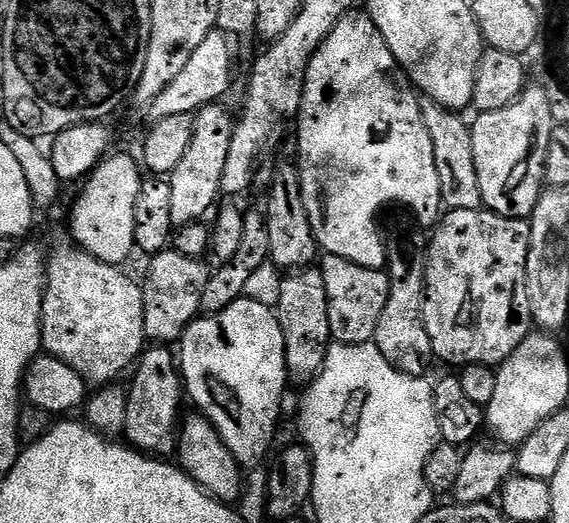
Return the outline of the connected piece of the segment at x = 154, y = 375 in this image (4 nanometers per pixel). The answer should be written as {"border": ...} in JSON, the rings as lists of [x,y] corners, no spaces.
{"border":[[[153,345],[142,354],[136,364],[133,375],[133,388],[128,388],[127,421],[124,438],[136,450],[153,457],[166,457],[178,450],[179,420],[182,418],[181,395],[183,399],[183,380],[179,374],[178,364],[168,346]]]}

